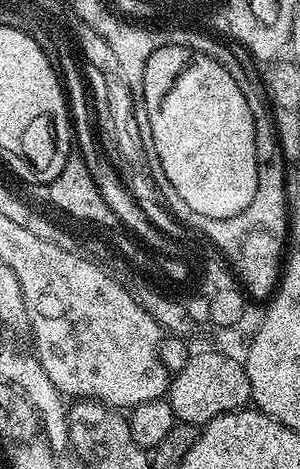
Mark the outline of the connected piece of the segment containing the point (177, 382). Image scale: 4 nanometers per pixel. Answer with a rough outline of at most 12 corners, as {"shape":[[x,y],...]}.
{"shape":[[194,353],[172,375],[174,419],[201,428],[250,405],[244,365]]}

